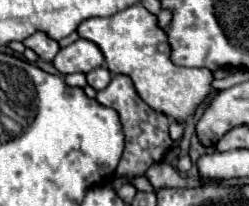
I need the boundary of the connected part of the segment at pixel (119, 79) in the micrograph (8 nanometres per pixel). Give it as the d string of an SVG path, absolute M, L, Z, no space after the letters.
M116 74L112 78L112 82L98 92L96 100L102 106L108 106L112 110L118 112L120 122L122 122L122 130L124 130L124 138L126 138L126 148L122 154L122 160L116 168L116 176L118 178L132 178L132 176L142 176L154 162L162 160L162 156L166 154L166 150L172 146L172 138L168 134L168 118L162 112L152 110L136 92L132 80L124 74Z

